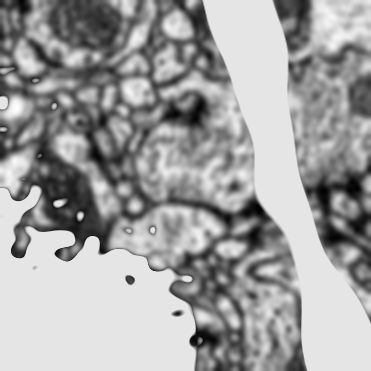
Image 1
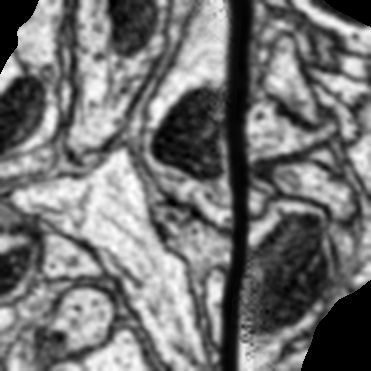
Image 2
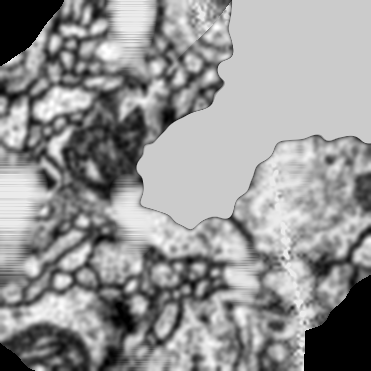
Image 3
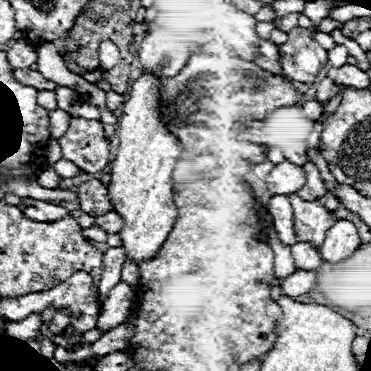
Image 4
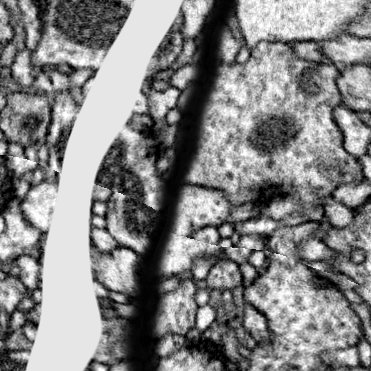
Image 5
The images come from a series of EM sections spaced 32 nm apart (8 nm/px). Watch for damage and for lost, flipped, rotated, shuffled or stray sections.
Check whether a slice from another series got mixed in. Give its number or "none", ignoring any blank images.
2

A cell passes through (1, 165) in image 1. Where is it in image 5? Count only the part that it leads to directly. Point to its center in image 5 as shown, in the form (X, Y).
(40, 206)

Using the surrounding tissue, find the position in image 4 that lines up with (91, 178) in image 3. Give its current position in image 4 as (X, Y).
(156, 93)

